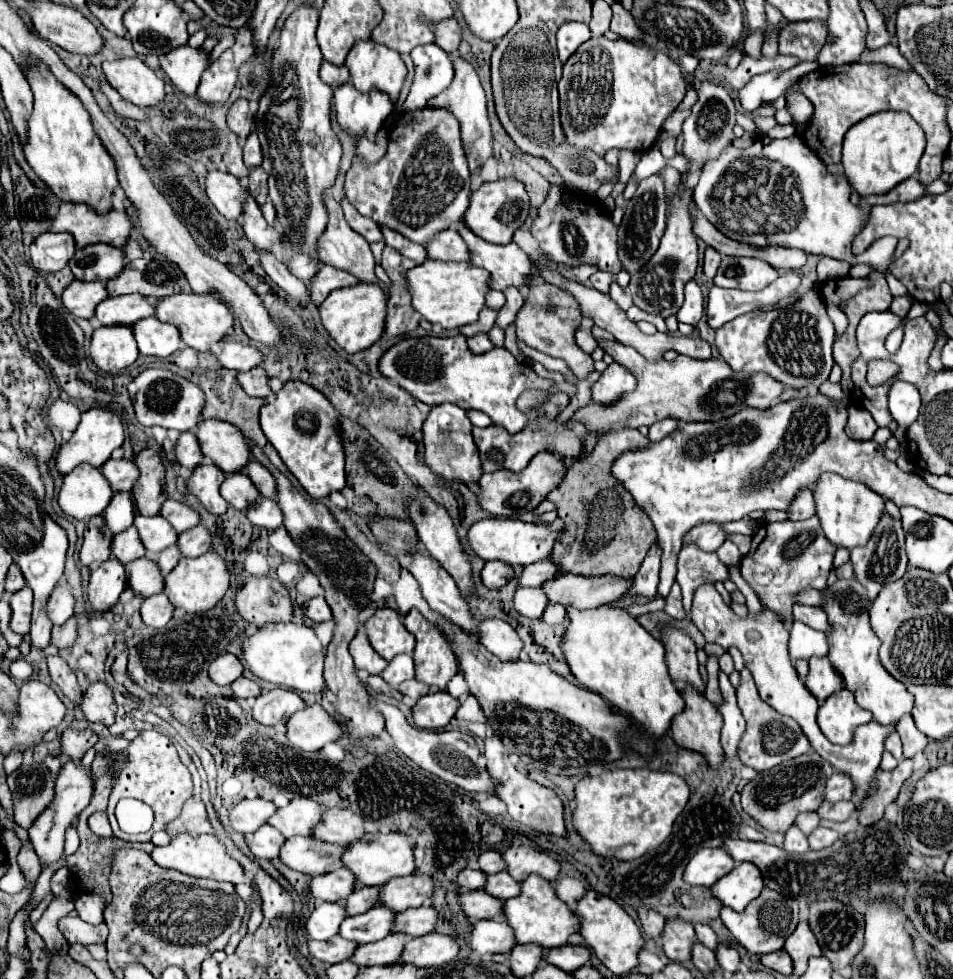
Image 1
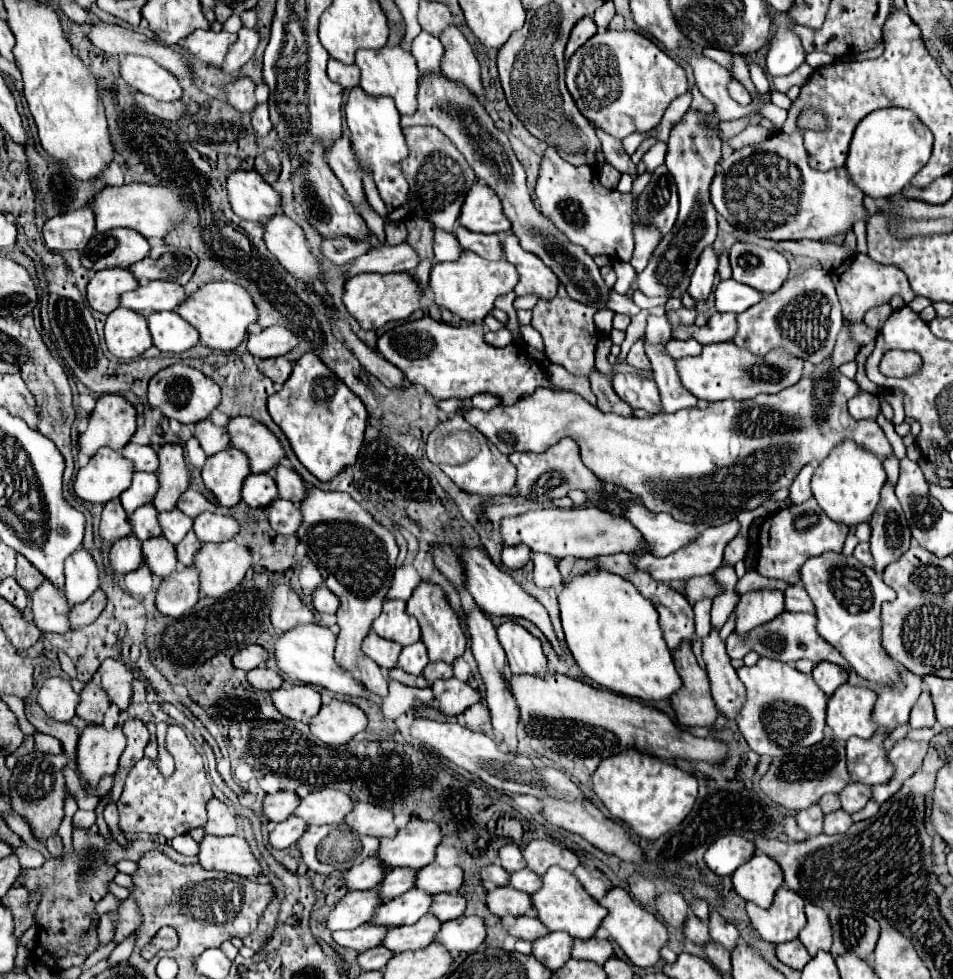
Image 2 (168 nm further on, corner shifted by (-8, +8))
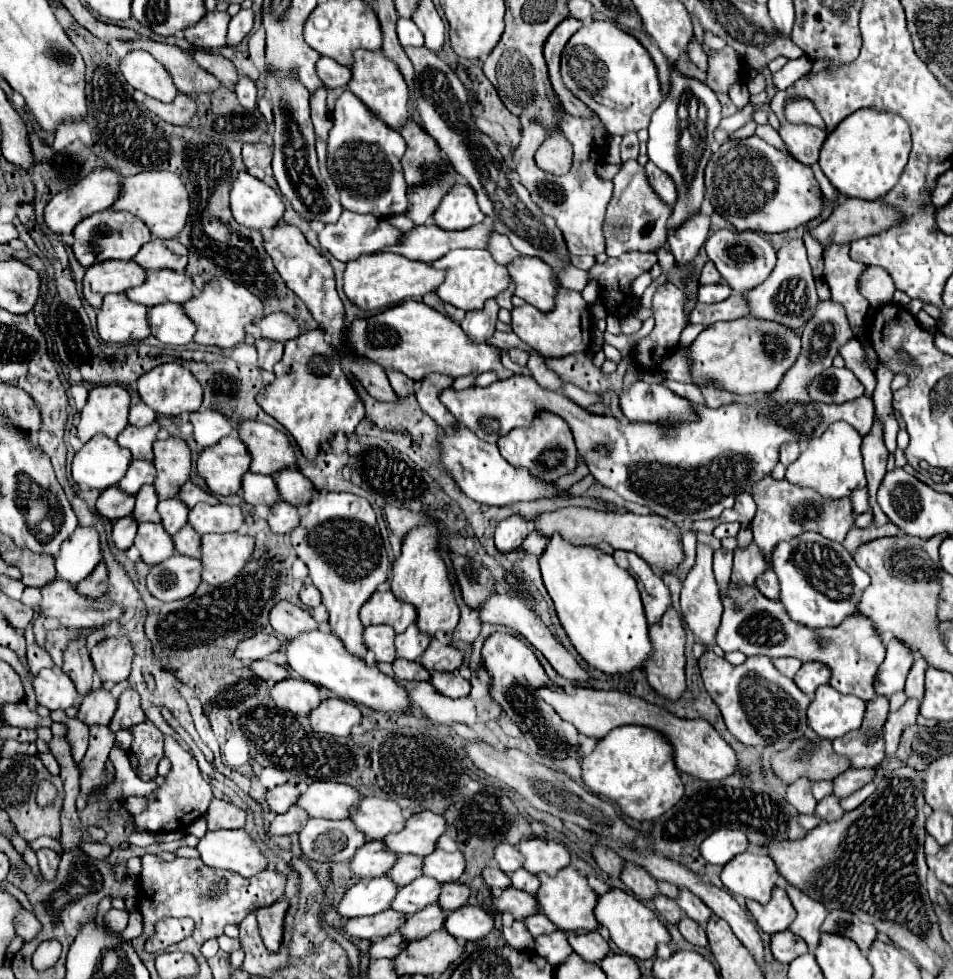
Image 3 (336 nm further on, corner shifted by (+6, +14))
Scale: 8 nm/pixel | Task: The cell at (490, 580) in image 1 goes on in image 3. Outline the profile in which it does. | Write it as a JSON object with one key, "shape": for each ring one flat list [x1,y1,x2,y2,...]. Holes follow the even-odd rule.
{"shape":[[512,514,506,520,502,520,496,528,496,546,500,552,512,552,520,548,524,538,530,532,530,524,524,516]]}

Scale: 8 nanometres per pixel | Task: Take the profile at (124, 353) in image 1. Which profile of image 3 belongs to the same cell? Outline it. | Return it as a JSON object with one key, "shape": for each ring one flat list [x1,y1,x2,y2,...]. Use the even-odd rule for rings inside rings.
{"shape":[[108,294,104,298,104,304,98,312,98,334,104,342,140,342,150,336,150,324,148,324,148,308,142,304,134,304,126,298,126,294]]}

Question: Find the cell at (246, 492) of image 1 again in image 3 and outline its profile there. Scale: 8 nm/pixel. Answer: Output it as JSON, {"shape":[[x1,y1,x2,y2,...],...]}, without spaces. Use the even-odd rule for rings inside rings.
{"shape":[[248,472,242,478,242,496,252,506,258,506,258,504,274,506,280,500,274,478,262,476,262,474,252,474,252,472]]}

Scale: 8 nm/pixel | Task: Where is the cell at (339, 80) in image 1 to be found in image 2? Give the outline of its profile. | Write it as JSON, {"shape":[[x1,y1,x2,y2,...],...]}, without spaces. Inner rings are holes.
{"shape":[[334,58,328,60,328,78,338,82,342,88,354,88,360,82,360,70,354,64,342,64]]}

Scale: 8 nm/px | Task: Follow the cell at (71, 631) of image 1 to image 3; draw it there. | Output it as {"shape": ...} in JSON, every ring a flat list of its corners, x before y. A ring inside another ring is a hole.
{"shape":[[100,562,94,568,94,572,86,580,82,580,76,588,78,588,78,592,82,592,88,598,96,598,96,596,102,598,106,594,106,588,108,588,108,570,106,570,106,564]]}

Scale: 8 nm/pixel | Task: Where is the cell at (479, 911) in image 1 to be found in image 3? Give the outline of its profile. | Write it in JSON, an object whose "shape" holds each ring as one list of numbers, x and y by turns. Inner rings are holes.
{"shape":[[506,888,500,896,494,896,498,912,510,912,516,920,524,920,538,912,538,900,534,894,526,894,518,888]]}

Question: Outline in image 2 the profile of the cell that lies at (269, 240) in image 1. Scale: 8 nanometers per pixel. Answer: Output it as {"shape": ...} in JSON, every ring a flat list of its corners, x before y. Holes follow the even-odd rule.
{"shape":[[276,214,264,224,264,242,278,262,306,286,312,286,320,276,318,262,306,246,302,228,286,214]]}

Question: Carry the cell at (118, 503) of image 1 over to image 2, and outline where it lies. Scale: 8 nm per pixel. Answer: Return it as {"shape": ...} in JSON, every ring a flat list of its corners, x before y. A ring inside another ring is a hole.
{"shape":[[136,472,134,478,132,478,130,488,120,494,120,502,122,502,124,510,126,510,126,514,130,516,136,508,152,502,156,490,158,490,158,478,156,478,156,474]]}

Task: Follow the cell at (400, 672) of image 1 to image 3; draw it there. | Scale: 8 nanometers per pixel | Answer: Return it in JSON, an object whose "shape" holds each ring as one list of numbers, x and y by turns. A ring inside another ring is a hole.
{"shape":[[412,624,406,632,396,636,396,656,406,660,418,660,428,648,430,640,432,640,430,636,426,636,424,632,418,632,418,626]]}

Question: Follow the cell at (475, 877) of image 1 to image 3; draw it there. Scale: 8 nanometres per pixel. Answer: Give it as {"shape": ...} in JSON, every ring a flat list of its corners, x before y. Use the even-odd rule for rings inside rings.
{"shape":[[486,868,486,870,482,872,482,876,484,876,486,884,488,884,490,888,494,888,494,890,504,890,506,886,508,886,508,888,512,886,512,884,510,884,510,876,504,874,500,868]]}

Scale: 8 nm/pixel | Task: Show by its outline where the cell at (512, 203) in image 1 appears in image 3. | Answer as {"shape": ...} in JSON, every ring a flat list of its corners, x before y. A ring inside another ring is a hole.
{"shape":[[454,184,434,212,434,222,446,230,466,230,484,220,476,194,470,186]]}

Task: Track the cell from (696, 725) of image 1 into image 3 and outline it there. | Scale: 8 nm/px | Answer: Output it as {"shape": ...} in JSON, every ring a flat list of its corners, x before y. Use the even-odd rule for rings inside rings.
{"shape":[[670,606,662,620,658,624,652,624,648,630,648,636,652,640,652,656,646,662,646,678,650,682,650,686,664,698,670,700,678,700,682,696,682,692,686,690,686,674,684,674,684,644,686,644,686,630,684,630,684,622,680,618,680,614]]}

